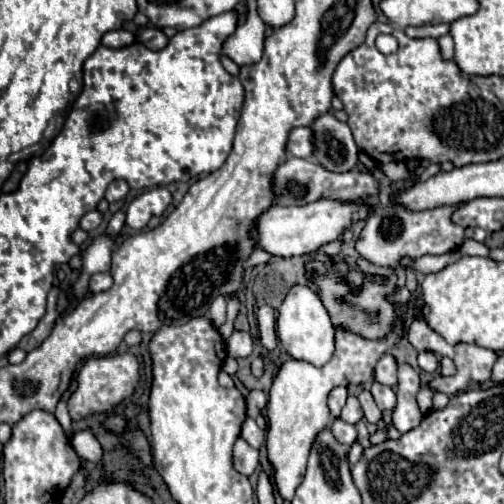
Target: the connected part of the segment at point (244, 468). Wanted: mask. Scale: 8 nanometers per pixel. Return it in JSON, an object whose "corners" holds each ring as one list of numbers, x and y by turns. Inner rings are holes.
{"corners":[[239,438,235,442,235,448,233,448,235,470,243,476,251,476,255,472,257,464,259,464,259,452,255,448,251,448,243,438]]}

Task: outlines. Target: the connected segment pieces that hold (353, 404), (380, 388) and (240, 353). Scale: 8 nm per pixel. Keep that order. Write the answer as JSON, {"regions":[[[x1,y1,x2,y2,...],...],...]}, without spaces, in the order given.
{"regions":[[[355,396,347,398,347,404,345,404,345,408,343,408,343,412,341,412,339,418,343,422,347,422,347,424,357,424,363,418,363,410,361,410,361,406,359,406,359,402,357,402]],[[373,382,371,394,373,394,375,404,379,406,381,412,395,408,395,392,393,392,389,386,383,386,383,384,379,384,379,382]],[[235,330,231,334,231,338,227,340,227,354,233,358,248,357,251,354,251,350,253,350,253,342,251,342,249,332]]]}

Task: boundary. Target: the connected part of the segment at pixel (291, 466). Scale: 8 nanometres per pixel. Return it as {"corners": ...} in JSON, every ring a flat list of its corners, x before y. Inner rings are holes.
{"corners":[[401,320,385,340,363,340,357,334,337,330,335,332,335,354,333,358,317,368,303,360,287,360,277,378,273,380,269,402,267,402,267,458,273,466,275,486,283,500,293,500,297,486,305,476,305,464,311,450,311,444,319,430,329,426,331,414,327,408,327,394,335,386,365,384,373,378,373,368,377,360,399,340]]}

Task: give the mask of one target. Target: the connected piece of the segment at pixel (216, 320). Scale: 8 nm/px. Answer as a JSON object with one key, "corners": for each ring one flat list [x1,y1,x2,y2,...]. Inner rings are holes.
{"corners":[[223,296,215,298,215,302,211,302,209,314,211,314,211,320,213,320,213,324,215,324,217,328,225,322,225,298,223,298]]}

